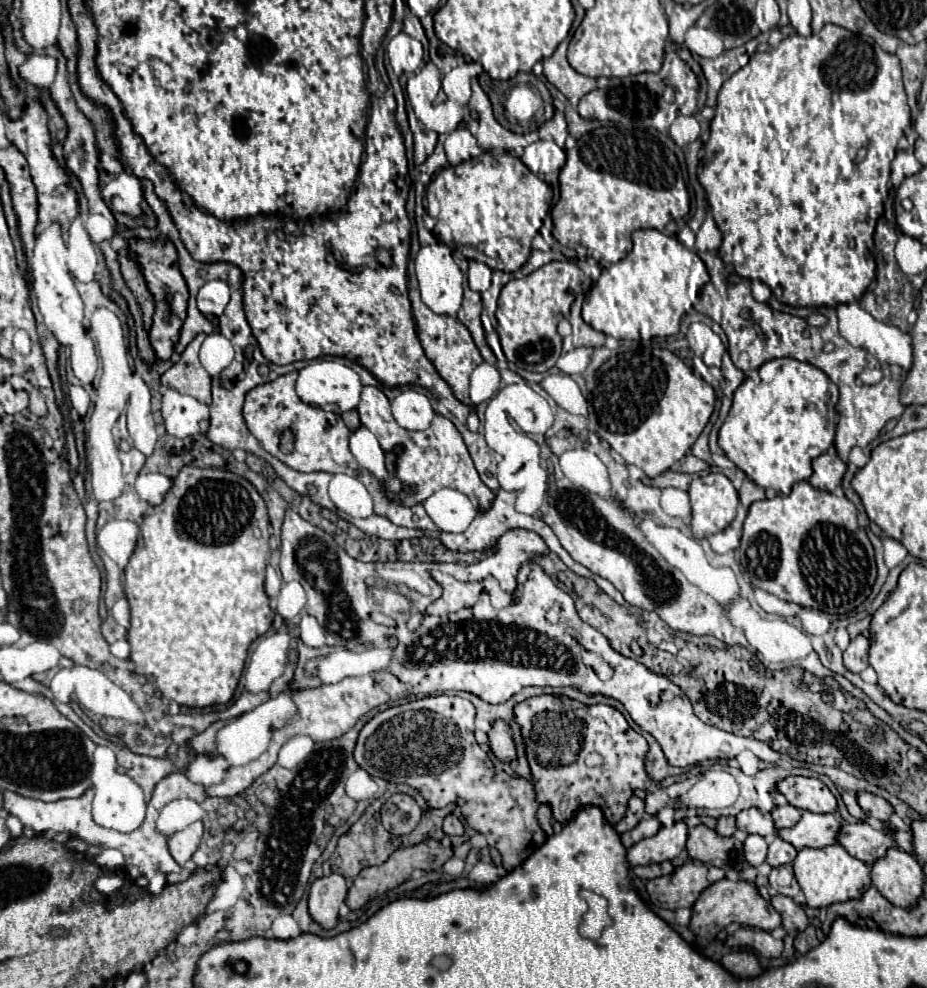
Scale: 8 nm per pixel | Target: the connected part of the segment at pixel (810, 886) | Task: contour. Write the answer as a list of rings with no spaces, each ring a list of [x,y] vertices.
[[[828,845],[820,849],[804,847],[794,859],[794,877],[806,895],[808,907],[828,907],[832,903],[842,903],[848,899],[858,899],[862,895],[862,879],[870,875],[870,869],[860,859],[852,857],[842,845]]]

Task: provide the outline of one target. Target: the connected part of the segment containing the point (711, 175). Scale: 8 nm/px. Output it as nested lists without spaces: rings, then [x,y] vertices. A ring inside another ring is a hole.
[[[824,25],[822,31],[816,35],[802,37],[794,33],[788,35],[784,41],[780,41],[776,47],[768,47],[764,53],[754,53],[748,65],[744,65],[728,81],[724,81],[718,93],[716,115],[710,121],[710,139],[704,145],[704,157],[700,159],[700,167],[698,167],[698,181],[706,191],[710,213],[716,221],[716,227],[722,233],[722,245],[718,249],[722,261],[730,263],[740,277],[758,279],[766,283],[782,303],[792,307],[816,309],[816,307],[836,307],[840,303],[858,301],[866,293],[868,285],[874,281],[876,275],[876,263],[872,255],[874,227],[884,211],[882,205],[890,187],[890,163],[894,159],[896,145],[908,125],[910,125],[910,107],[906,103],[906,93],[902,85],[900,61],[896,55],[890,55],[884,49],[880,49],[878,43],[866,35],[852,33],[838,25]],[[854,157],[857,163],[863,159],[864,161],[860,165],[854,165]],[[850,241],[856,243],[854,249],[850,249],[848,245]]]

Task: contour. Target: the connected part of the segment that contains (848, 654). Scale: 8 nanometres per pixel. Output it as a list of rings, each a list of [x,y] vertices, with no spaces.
[[[858,635],[856,639],[850,641],[848,649],[844,651],[844,665],[852,673],[860,673],[862,669],[868,667],[868,647],[870,647],[870,641],[864,635]]]

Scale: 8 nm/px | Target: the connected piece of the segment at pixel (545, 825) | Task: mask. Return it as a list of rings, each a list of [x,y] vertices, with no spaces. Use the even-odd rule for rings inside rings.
[[[540,805],[536,817],[538,817],[540,827],[542,827],[544,831],[550,831],[550,819],[552,819],[552,809],[550,809],[550,805]]]

